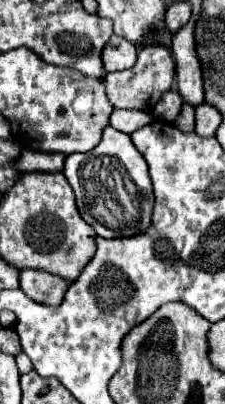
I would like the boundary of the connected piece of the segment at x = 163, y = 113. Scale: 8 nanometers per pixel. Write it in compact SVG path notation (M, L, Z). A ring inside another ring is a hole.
M166 92L162 100L154 106L154 116L164 120L164 122L174 122L176 116L180 114L182 108L182 98L178 92Z

